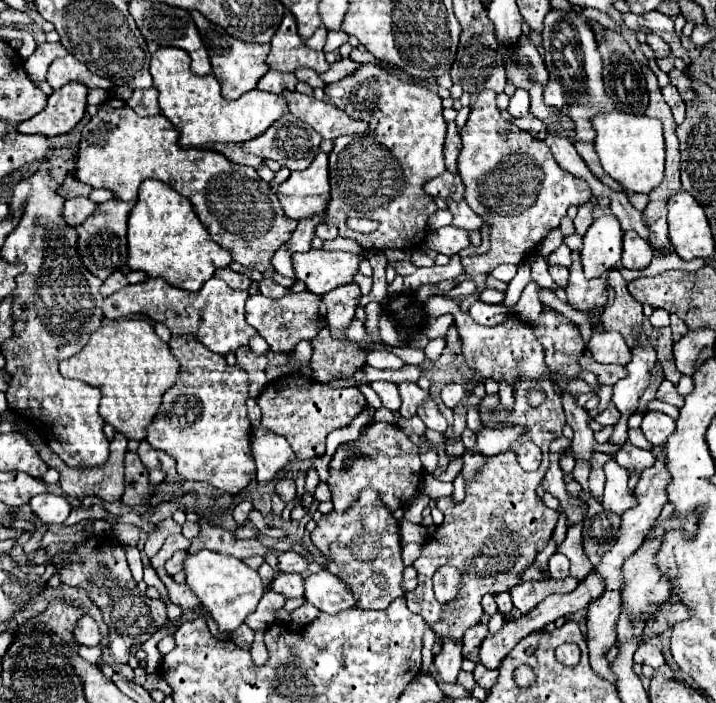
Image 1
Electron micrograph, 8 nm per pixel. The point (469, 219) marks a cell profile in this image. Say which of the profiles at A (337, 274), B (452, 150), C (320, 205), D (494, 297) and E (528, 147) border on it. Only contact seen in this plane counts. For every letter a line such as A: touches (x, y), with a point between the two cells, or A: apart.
A: apart
B: apart
C: apart
D: apart
E: touches (473, 210)

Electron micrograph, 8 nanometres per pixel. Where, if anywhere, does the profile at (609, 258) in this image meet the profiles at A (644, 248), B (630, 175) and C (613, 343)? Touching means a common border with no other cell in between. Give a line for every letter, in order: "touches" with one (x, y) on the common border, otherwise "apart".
A: touches (621, 248)
B: apart
C: apart

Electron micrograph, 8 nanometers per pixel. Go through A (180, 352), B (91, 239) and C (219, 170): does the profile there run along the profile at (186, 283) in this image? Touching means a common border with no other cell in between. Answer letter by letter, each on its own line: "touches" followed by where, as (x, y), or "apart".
A: apart
B: touches (127, 238)
C: touches (193, 211)

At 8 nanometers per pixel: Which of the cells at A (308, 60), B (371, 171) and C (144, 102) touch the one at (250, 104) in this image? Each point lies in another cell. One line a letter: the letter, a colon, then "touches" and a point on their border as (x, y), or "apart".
A: apart
B: apart
C: touches (157, 98)

